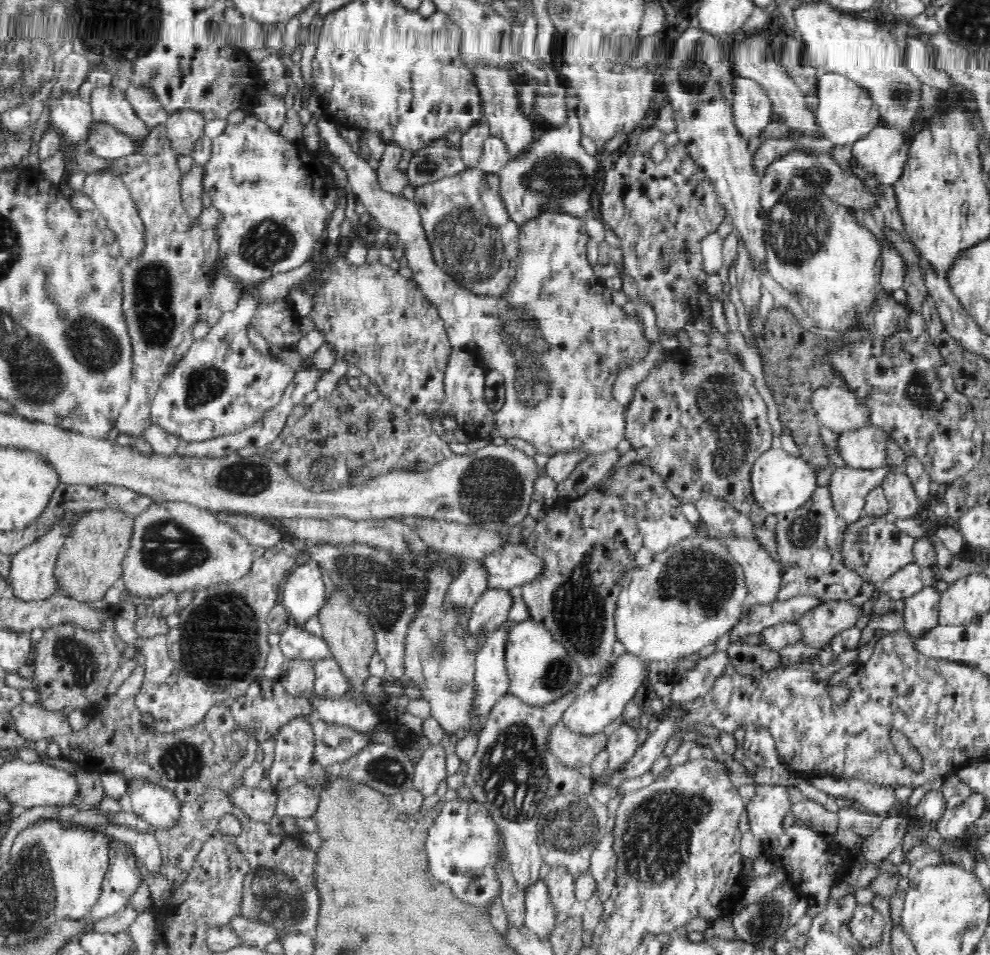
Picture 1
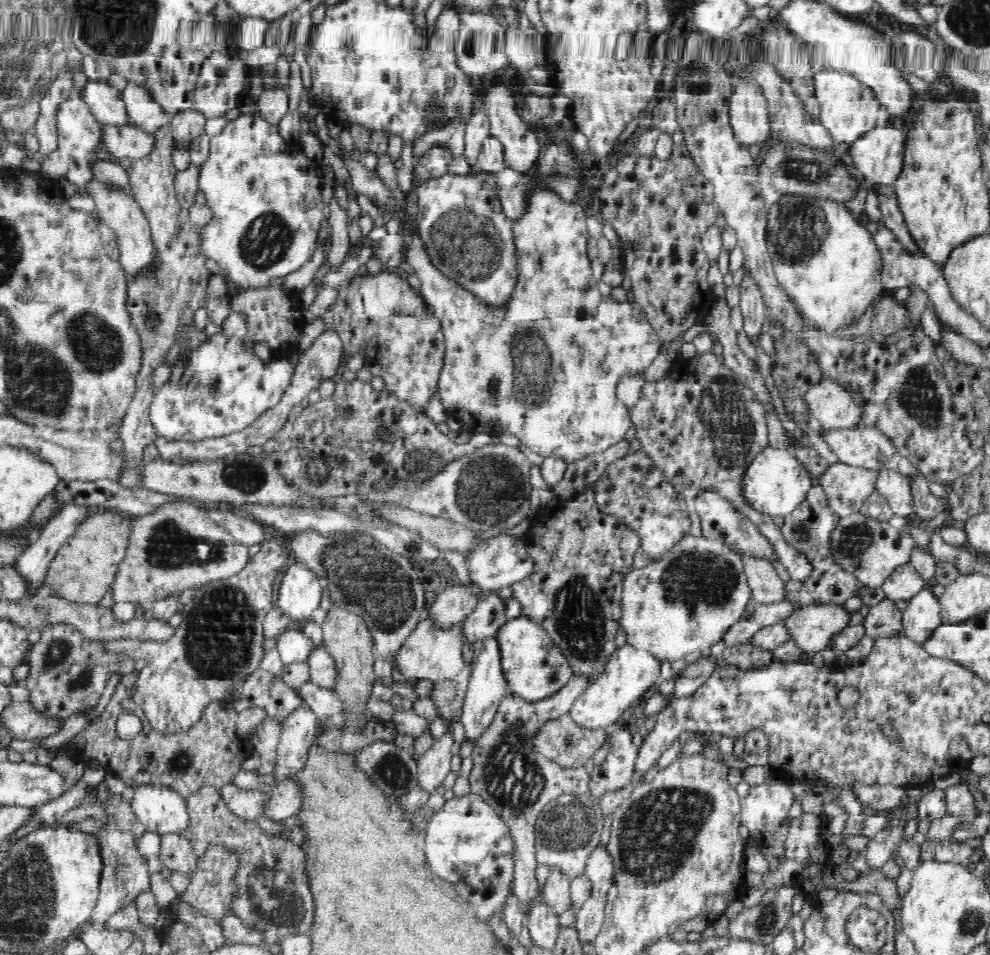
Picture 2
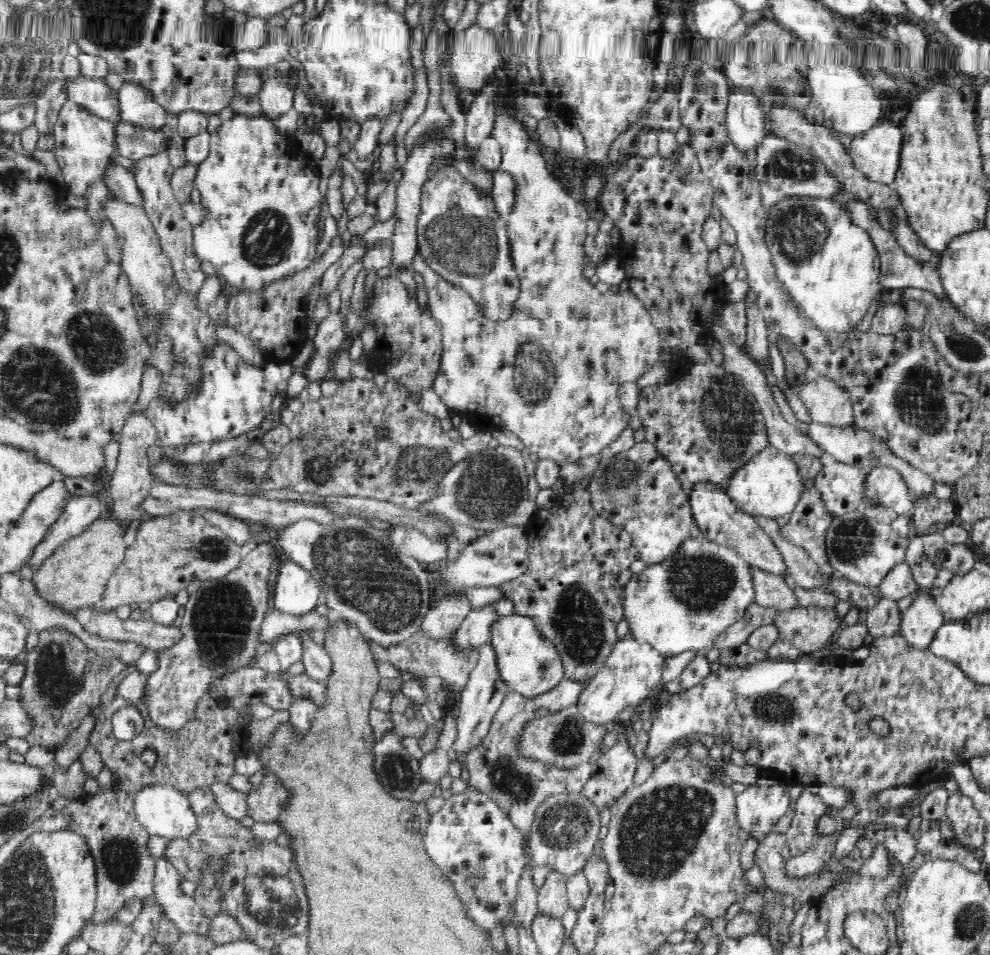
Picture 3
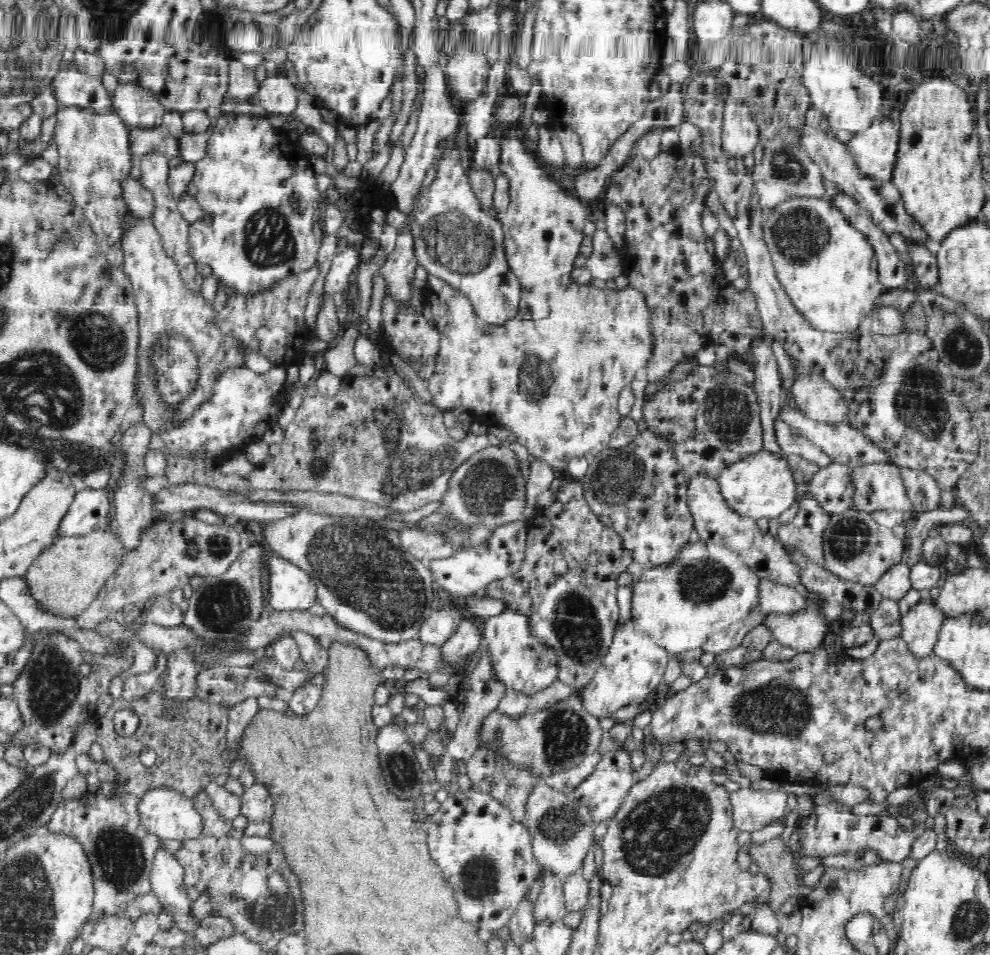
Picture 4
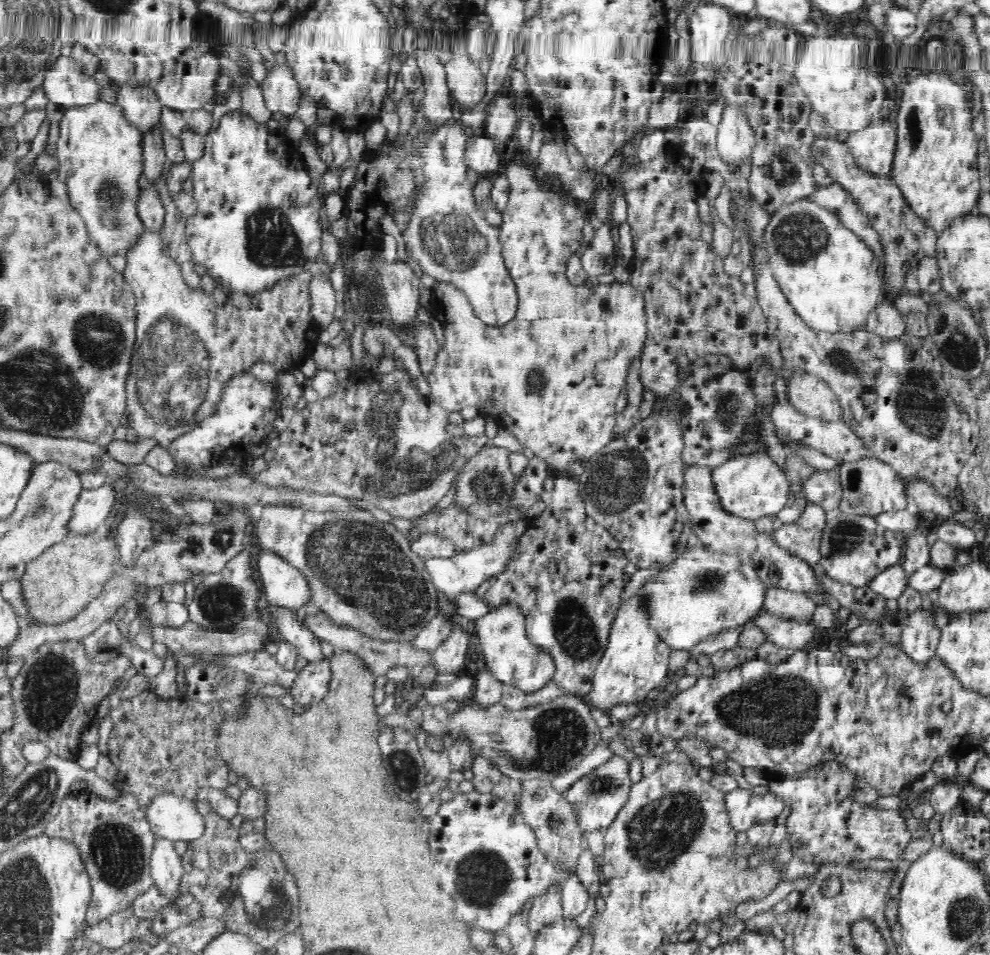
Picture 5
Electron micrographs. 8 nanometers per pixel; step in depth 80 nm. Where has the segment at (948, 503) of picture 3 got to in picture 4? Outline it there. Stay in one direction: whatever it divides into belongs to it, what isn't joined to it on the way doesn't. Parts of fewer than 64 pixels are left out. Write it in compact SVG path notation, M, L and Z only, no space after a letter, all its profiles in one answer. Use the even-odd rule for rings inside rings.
M944 506L942 510L934 510L934 512L920 512L914 520L913 527L908 534L906 546L910 545L910 550L914 556L908 556L908 561L904 564L908 568L912 568L918 562L925 562L923 555L923 544L929 538L928 531L931 528L938 528L950 523L968 523L970 513L962 506L956 508L947 508Z

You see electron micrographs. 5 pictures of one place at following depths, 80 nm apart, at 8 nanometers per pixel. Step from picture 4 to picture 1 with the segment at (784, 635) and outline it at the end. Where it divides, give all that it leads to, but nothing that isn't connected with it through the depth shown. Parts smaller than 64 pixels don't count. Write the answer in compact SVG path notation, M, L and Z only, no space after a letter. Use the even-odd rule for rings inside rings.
M828 601L804 611L793 623L799 628L802 644L820 651L826 649L834 636L856 625L862 616L862 607L848 601Z

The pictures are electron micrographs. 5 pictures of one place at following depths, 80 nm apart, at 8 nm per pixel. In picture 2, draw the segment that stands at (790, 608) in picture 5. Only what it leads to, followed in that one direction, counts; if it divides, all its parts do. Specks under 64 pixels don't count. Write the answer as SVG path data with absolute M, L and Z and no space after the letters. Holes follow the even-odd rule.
M742 557L744 570L752 591L752 600L761 605L787 602L786 583L780 579L773 566L764 561Z

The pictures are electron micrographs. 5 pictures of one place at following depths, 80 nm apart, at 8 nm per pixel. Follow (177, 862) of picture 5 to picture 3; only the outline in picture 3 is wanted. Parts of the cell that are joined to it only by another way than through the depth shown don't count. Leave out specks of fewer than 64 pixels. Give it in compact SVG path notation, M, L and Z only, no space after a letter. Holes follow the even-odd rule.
M162 856L154 867L154 892L156 903L163 909L165 922L172 922L182 934L200 934L205 936L207 922L202 908L195 898L184 894L182 876L176 865Z

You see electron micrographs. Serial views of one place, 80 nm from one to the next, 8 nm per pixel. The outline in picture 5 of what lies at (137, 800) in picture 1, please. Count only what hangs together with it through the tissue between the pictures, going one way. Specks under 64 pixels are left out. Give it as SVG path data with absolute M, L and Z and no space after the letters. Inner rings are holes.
M170 793L152 799L146 810L146 820L156 836L174 842L201 840L206 828L195 800Z

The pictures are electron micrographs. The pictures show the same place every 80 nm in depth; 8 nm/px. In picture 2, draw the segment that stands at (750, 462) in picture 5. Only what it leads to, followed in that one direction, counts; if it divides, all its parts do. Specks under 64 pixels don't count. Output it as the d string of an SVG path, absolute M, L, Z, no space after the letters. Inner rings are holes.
M767 447L752 460L740 480L739 495L752 510L766 516L788 516L812 488L812 478L794 452Z

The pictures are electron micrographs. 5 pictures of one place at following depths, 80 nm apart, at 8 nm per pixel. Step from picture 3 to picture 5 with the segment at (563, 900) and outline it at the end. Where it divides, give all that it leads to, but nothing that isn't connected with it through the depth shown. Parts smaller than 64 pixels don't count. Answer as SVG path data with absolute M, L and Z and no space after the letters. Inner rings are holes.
M554 888L542 898L536 898L528 912L527 925L534 937L542 928L552 926L556 920L563 916L563 909L560 906L560 888Z

